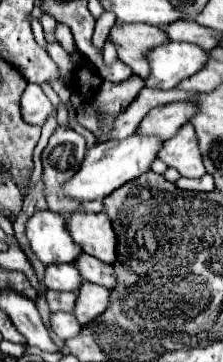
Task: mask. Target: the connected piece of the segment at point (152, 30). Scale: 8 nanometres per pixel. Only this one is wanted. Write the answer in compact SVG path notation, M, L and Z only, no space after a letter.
M115 23L109 31L109 41L115 45L119 59L133 69L135 75L147 77L149 75L149 63L145 61L145 53L151 47L163 45L167 35L153 25L145 23Z

